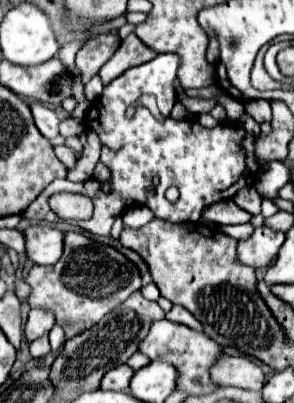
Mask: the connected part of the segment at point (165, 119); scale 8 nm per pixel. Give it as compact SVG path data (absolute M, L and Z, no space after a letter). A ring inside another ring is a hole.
M161 53L153 61L129 67L117 79L109 81L103 87L99 99L91 103L85 117L85 127L99 135L101 161L111 171L109 181L101 183L97 179L87 179L73 183L69 179L55 179L23 211L23 219L49 223L61 221L51 211L47 199L59 191L73 191L91 197L95 203L95 213L89 221L71 223L95 235L107 237L115 219L121 217L121 213L131 205L145 205L157 217L169 223L197 223L205 207L221 199L231 199L241 187L253 183L259 163L255 157L255 137L251 133L239 125L219 123L217 127L207 129L193 119L177 121L171 117L171 109L177 100L173 87L173 79L177 79L177 67L177 55ZM143 95L155 97L155 111L139 103ZM133 103L137 105L137 111L135 117L129 119L125 111ZM155 175L161 179L157 187L153 185ZM171 185L175 185L181 193L177 203L169 203L165 199L165 191Z

